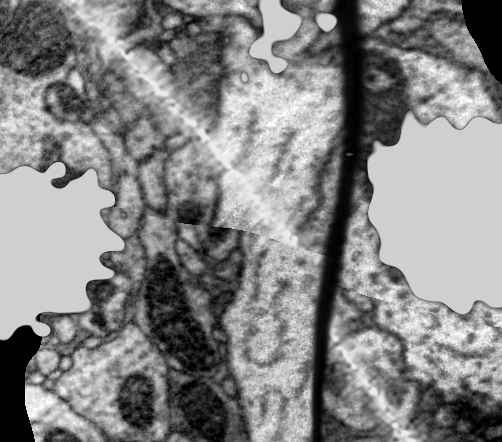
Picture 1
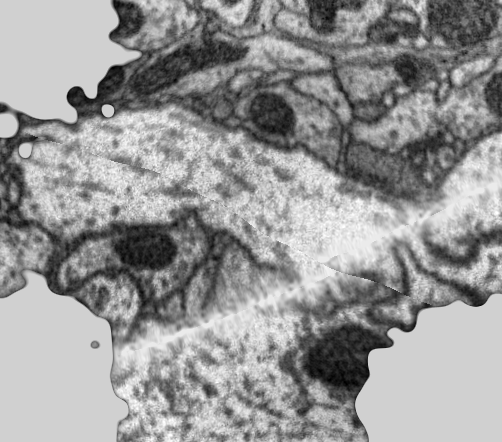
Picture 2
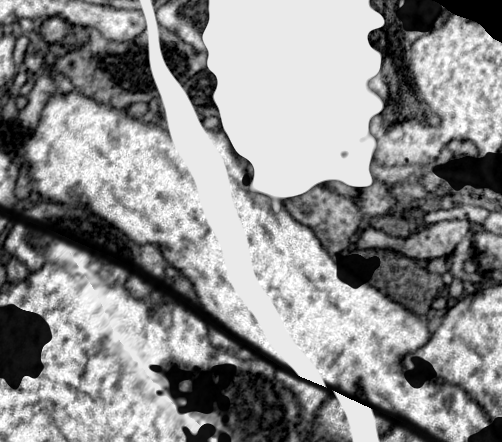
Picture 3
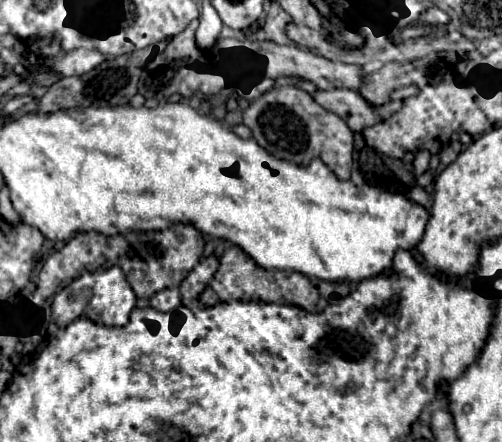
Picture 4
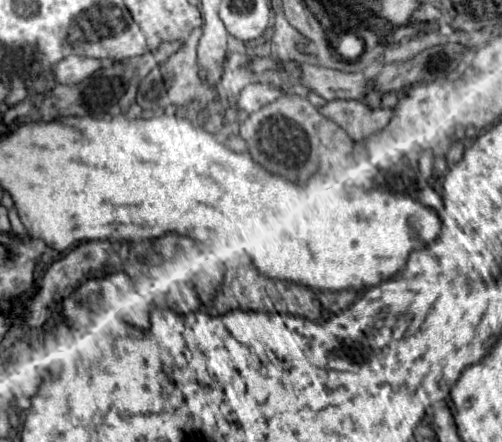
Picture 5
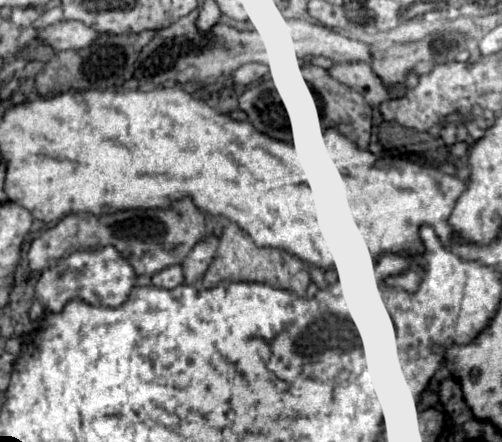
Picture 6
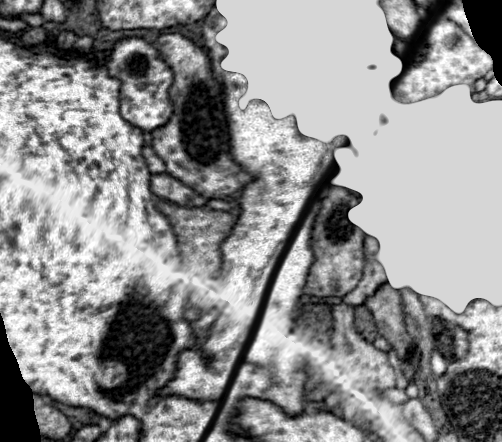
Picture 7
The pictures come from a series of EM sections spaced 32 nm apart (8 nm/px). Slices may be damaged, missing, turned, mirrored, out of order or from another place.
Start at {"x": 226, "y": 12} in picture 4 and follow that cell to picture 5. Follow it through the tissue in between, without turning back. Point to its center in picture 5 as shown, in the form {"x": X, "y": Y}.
{"x": 245, "y": 10}

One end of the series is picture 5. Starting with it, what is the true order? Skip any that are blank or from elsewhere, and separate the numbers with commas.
5, 4, 6, 2, 7, 1, 3

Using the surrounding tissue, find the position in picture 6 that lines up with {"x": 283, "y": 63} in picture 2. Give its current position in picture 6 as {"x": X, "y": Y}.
{"x": 313, "y": 51}

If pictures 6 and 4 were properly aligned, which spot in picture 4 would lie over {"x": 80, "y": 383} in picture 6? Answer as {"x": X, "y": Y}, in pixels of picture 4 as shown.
{"x": 74, "y": 403}

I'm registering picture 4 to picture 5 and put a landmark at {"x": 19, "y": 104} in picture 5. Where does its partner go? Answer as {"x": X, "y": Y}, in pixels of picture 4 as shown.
{"x": 25, "y": 94}

